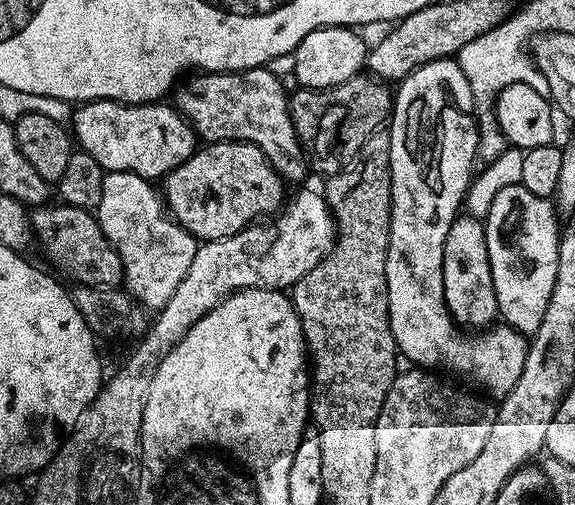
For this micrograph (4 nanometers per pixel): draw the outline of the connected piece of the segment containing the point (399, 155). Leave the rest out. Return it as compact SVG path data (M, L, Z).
M456 58L436 59L427 65L419 65L406 79L402 79L396 84L393 96L393 110L387 120L387 130L391 141L391 233L389 234L389 244L387 245L387 289L389 290L389 324L391 333L397 342L398 352L410 359L410 364L421 369L437 369L433 367L446 367L453 375L458 375L461 379L466 379L469 383L474 383L477 387L482 387L485 391L490 391L497 401L505 398L515 389L515 381L519 381L519 376L523 373L523 361L527 361L529 345L526 336L522 335L513 327L508 325L490 326L488 329L478 330L476 333L462 333L458 324L454 323L453 316L449 314L445 304L445 290L443 289L443 245L447 241L447 233L451 225L459 218L465 202L465 196L469 193L469 185L475 175L473 158L479 155L479 123L473 120L475 104L471 85L463 73L463 69L458 65Z

